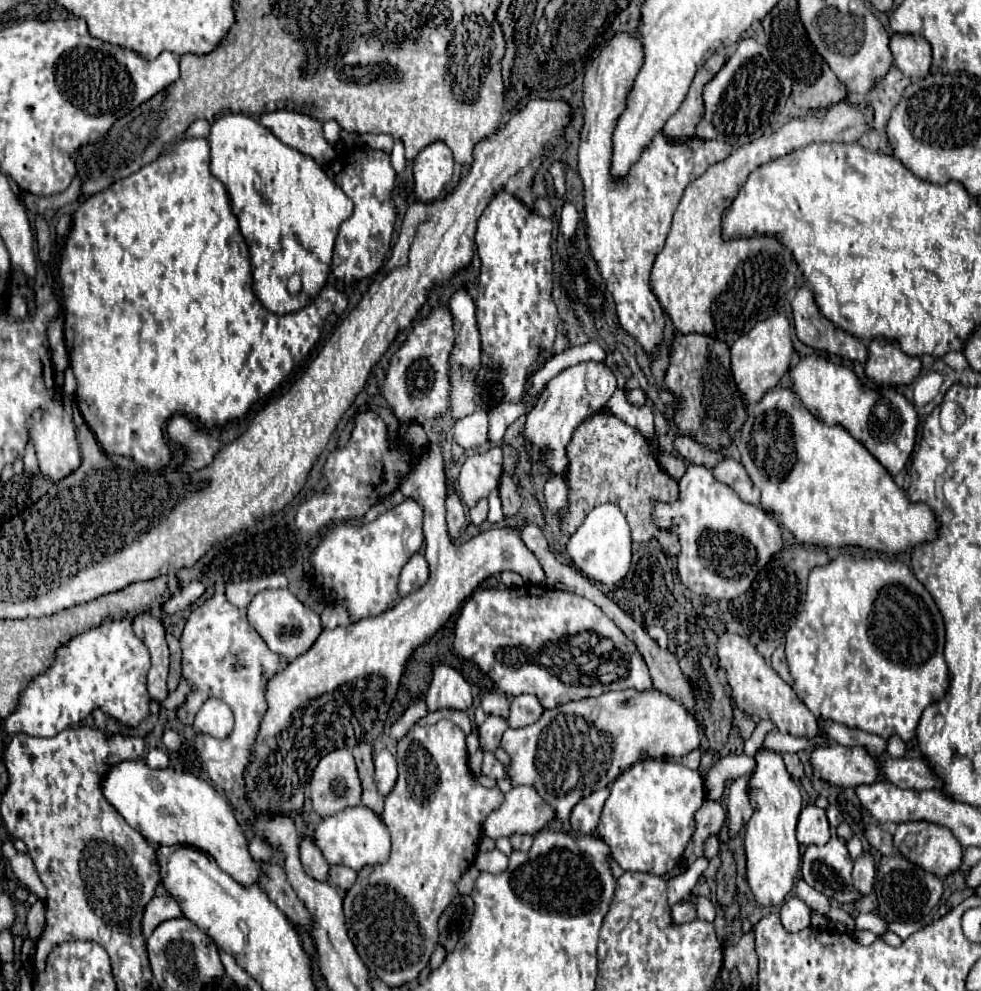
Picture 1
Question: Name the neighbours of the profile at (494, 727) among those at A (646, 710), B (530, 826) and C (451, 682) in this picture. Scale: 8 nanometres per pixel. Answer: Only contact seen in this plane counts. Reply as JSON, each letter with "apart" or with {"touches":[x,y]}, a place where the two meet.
{"A":{"touches":[502,735]},"B":"apart","C":"apart"}

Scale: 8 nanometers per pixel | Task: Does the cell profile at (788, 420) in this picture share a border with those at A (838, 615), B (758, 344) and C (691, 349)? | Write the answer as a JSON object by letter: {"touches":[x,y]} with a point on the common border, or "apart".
{"A":{"touches":[880,554]},"B":{"touches":[764,394]},"C":{"touches":[743,424]}}

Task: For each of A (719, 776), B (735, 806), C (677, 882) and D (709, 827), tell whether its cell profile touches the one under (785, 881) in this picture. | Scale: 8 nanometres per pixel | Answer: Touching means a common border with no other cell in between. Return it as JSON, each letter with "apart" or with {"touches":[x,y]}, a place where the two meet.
{"A":{"touches":[754,766]},"B":{"touches":[749,801]},"C":"apart","D":"apart"}

